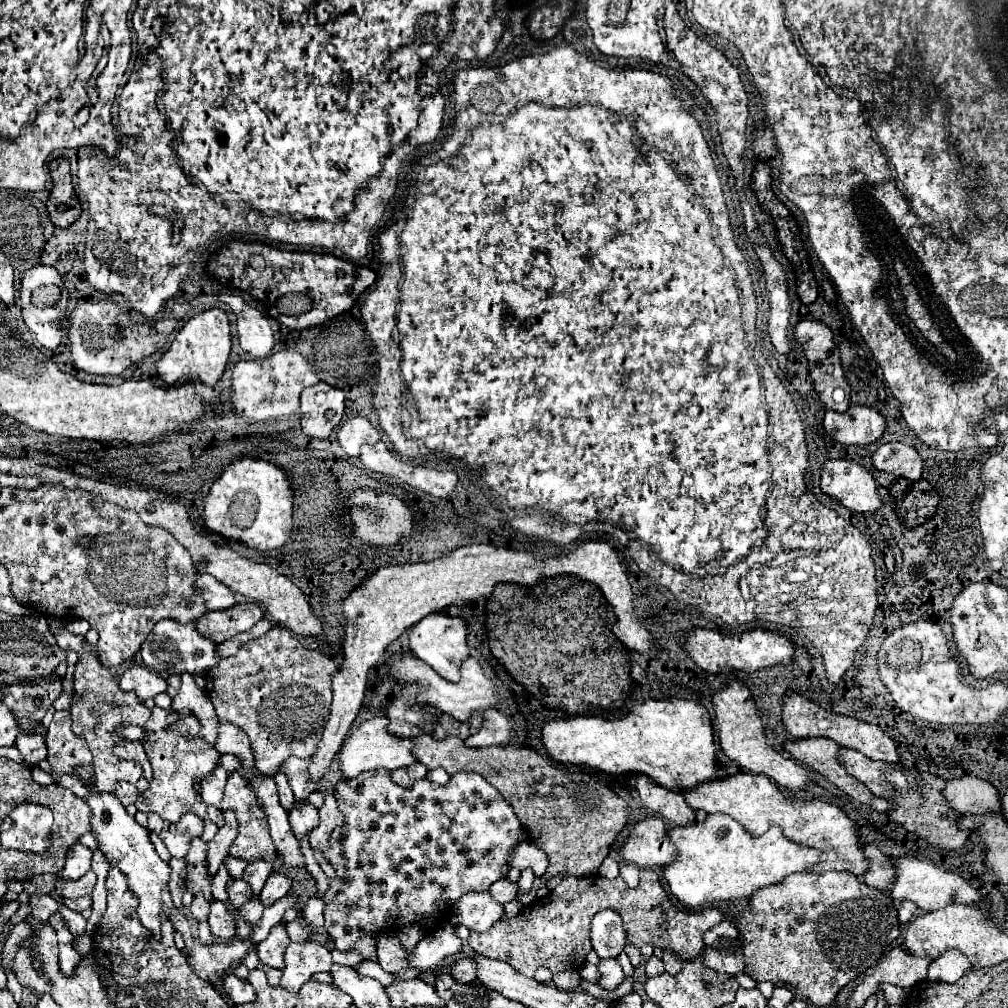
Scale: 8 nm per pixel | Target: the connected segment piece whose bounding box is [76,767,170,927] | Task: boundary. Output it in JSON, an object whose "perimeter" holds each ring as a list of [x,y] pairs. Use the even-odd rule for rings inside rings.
{"perimeter":[[[86,767],[86,775],[90,775],[90,783],[86,783],[86,779],[82,779],[82,771],[76,771],[76,777],[90,789],[86,803],[92,809],[90,825],[92,825],[94,837],[98,841],[98,849],[106,855],[110,865],[118,867],[128,877],[128,887],[138,897],[136,911],[138,911],[140,923],[144,927],[160,927],[160,915],[164,913],[160,895],[162,895],[162,887],[170,879],[170,865],[158,857],[154,845],[150,843],[148,831],[142,825],[138,825],[132,815],[126,813],[120,799],[114,793],[96,791],[96,779],[94,779],[92,767]]]}

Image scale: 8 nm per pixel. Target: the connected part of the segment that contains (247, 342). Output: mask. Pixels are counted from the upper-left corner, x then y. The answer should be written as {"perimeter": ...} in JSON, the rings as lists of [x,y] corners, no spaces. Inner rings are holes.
{"perimeter":[[[230,295],[231,311],[236,315],[238,341],[242,351],[250,353],[256,359],[264,359],[274,347],[274,335],[268,319],[258,311],[246,305],[238,295]]]}

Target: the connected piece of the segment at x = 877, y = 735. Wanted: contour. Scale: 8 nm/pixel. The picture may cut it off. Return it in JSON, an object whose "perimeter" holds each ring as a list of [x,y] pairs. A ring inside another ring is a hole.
{"perimeter":[[[788,693],[786,695],[784,711],[782,711],[782,721],[784,721],[786,729],[794,737],[798,737],[798,739],[802,739],[802,737],[826,737],[826,739],[836,741],[840,747],[850,747],[850,749],[860,751],[860,753],[864,753],[866,757],[870,757],[874,761],[886,761],[886,763],[898,763],[900,761],[894,741],[886,733],[882,733],[876,725],[858,721],[854,717],[830,715],[830,713],[822,711],[818,705],[814,705],[812,701],[804,699],[798,693]]]}

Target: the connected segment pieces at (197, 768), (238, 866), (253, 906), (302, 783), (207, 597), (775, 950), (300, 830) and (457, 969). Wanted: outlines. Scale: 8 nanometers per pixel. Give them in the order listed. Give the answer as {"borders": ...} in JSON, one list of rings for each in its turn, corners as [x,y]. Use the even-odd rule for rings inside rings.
{"borders":[[[[182,715],[172,727],[168,727],[164,731],[148,733],[148,737],[144,741],[144,749],[152,763],[154,779],[150,781],[150,787],[138,795],[138,799],[136,799],[138,811],[158,813],[168,823],[178,823],[184,813],[194,813],[200,819],[210,819],[218,827],[222,827],[222,823],[224,823],[222,811],[212,805],[206,805],[202,801],[202,797],[196,795],[196,791],[194,791],[194,777],[204,777],[206,773],[210,773],[218,765],[218,757],[220,757],[220,753],[200,737],[198,719],[194,715],[188,715],[188,717]],[[186,735],[192,735],[194,739],[188,741]]],[[[226,855],[226,857],[222,859],[222,863],[226,865],[226,869],[228,869],[228,873],[230,873],[232,879],[242,877],[242,873],[244,873],[244,869],[246,869],[246,865],[248,865],[246,861],[236,859],[236,857],[232,857],[232,855]]],[[[252,899],[250,903],[244,903],[244,905],[238,909],[238,913],[240,913],[240,917],[242,917],[244,921],[248,921],[250,925],[260,923],[260,919],[262,919],[262,903],[260,903],[258,899]]],[[[290,757],[286,759],[286,763],[282,763],[280,771],[288,777],[288,783],[294,791],[296,801],[306,799],[312,791],[316,791],[320,787],[320,783],[310,783],[308,781],[308,759],[298,759],[298,757]]],[[[200,573],[198,577],[198,593],[202,595],[206,607],[214,609],[230,609],[236,605],[236,595],[218,579],[208,573]]],[[[804,871],[788,875],[784,883],[774,887],[762,887],[762,891],[756,891],[754,899],[750,899],[736,915],[734,925],[738,929],[736,941],[724,937],[722,945],[726,949],[734,947],[742,955],[746,963],[744,973],[756,983],[772,981],[774,985],[788,987],[790,991],[810,999],[816,1007],[830,1005],[838,991],[872,967],[900,935],[900,923],[892,899],[844,871],[828,871],[824,875]]],[[[304,805],[300,809],[290,811],[290,825],[298,839],[308,835],[314,827],[318,827],[318,809],[314,805]]],[[[460,957],[452,963],[452,969],[450,969],[450,975],[454,981],[458,983],[464,983],[464,985],[470,985],[476,981],[476,965],[472,959],[468,957]]]]}

